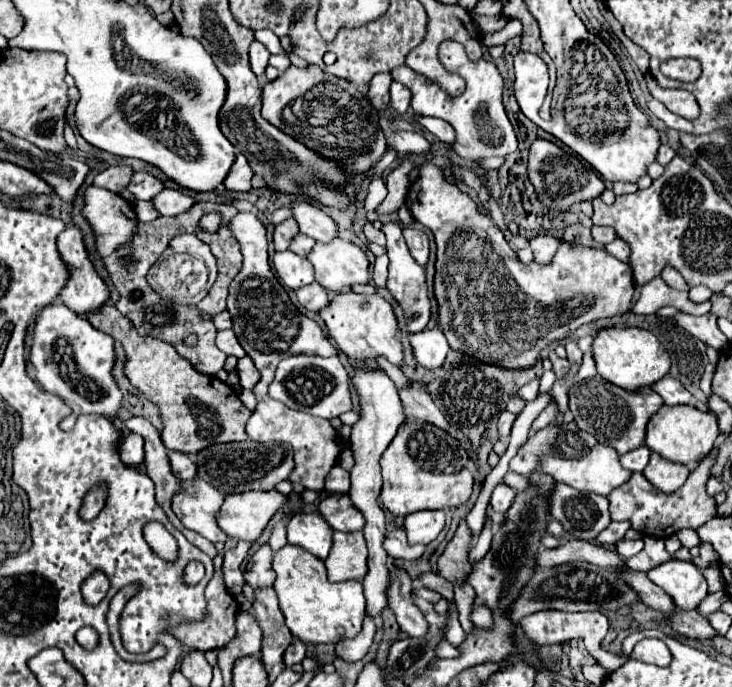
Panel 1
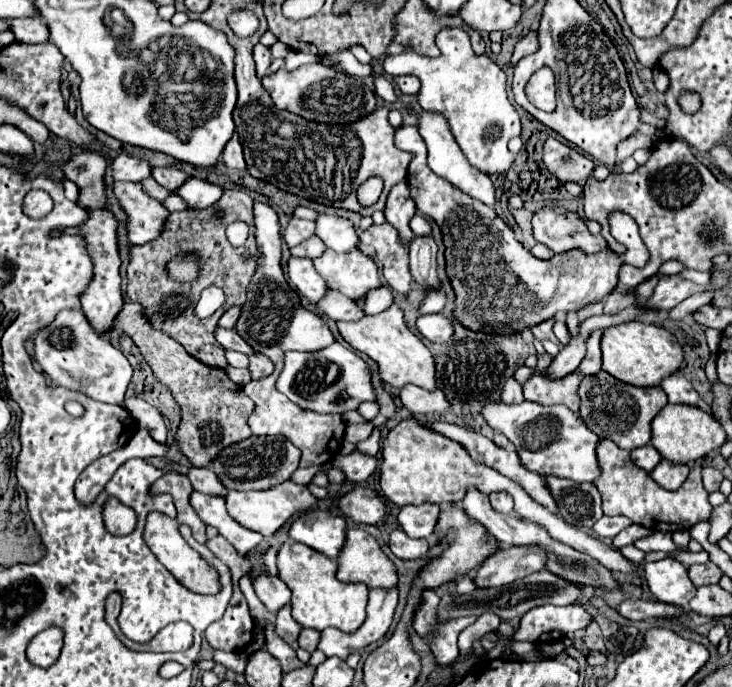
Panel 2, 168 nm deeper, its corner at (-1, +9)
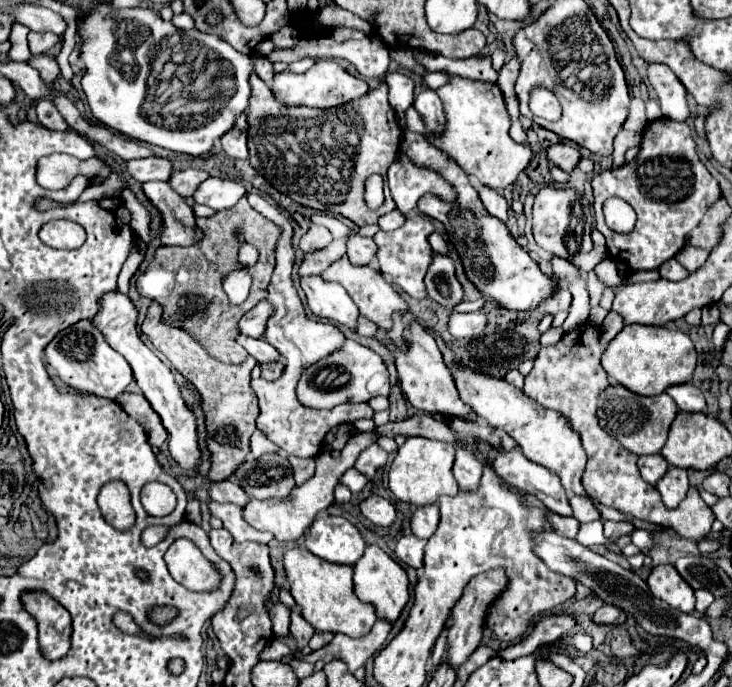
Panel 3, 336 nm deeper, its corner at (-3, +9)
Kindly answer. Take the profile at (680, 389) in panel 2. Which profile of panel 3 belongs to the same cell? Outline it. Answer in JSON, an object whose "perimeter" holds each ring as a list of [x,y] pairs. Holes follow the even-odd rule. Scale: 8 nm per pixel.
{"perimeter":[[[691,382],[669,386],[667,394],[675,400],[679,410],[685,410],[685,412],[703,412],[705,410],[705,398],[703,398],[701,390],[695,388]]]}

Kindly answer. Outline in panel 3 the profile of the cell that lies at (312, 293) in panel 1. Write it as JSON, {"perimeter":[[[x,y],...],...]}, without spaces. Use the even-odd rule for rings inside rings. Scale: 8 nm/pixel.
{"perimeter":[[[359,316],[359,318],[357,318],[357,326],[355,326],[355,332],[357,332],[357,334],[373,338],[373,336],[375,336],[375,330],[377,330],[377,326],[375,326],[371,320],[367,320],[365,316]]]}

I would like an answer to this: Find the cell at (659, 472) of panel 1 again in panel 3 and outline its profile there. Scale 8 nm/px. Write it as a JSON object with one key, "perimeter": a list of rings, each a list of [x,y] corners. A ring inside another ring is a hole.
{"perimeter":[[[671,466],[665,472],[665,476],[657,482],[657,490],[661,492],[667,508],[675,508],[685,498],[687,488],[689,488],[689,480],[687,480],[685,468],[673,468]]]}

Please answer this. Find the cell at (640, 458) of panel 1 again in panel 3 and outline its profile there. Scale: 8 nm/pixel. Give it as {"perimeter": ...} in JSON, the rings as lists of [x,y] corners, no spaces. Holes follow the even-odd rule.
{"perimeter":[[[649,454],[649,456],[639,456],[639,470],[645,482],[657,484],[657,480],[667,472],[669,464],[661,454]]]}

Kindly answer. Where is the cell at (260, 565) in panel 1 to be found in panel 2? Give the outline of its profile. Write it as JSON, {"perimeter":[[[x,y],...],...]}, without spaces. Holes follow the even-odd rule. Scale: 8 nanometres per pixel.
{"perimeter":[[[265,574],[265,576],[255,578],[253,584],[255,584],[255,592],[257,592],[259,600],[273,614],[279,612],[279,608],[283,608],[289,602],[289,598],[291,598],[291,590],[287,588],[287,584],[281,578]]]}

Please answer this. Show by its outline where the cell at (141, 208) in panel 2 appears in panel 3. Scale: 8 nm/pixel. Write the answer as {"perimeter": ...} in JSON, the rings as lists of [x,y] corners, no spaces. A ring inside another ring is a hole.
{"perimeter":[[[145,182],[141,188],[163,218],[159,230],[161,244],[189,246],[201,238],[195,226],[193,210],[183,202],[181,196],[177,196],[177,192],[173,192],[167,182]]]}

